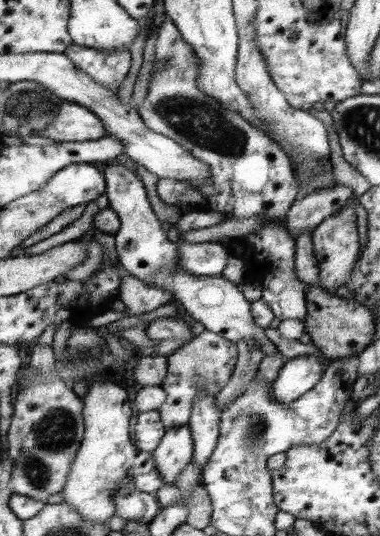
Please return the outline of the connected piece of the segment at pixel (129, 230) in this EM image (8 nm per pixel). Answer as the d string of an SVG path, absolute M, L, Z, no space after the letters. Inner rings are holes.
M125 160L109 162L104 176L108 207L115 211L120 219L120 228L114 236L121 266L133 278L141 280L143 285L171 292L174 299L181 302L181 306L185 308L185 314L189 314L195 321L203 324L206 334L219 334L235 345L241 340L249 342L259 348L264 353L264 357L279 352L267 339L264 328L255 324L250 303L243 296L240 287L221 276L199 277L199 275L179 271L175 267L178 243L171 237L171 233L163 231L162 221L153 211L143 180L133 166Z

